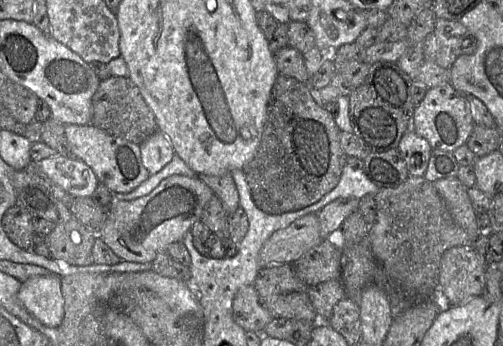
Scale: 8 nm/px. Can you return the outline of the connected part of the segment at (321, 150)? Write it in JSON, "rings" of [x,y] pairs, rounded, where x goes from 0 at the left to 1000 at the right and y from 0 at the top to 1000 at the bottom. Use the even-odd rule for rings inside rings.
{"rings":[[[555,214],[531,303],[531,341],[515,425],[503,460],[479,488],[493,532],[503,598],[541,621],[584,613],[632,584],[662,549],[690,474],[690,448],[676,416],[676,384],[666,341],[622,289],[614,243]]]}

